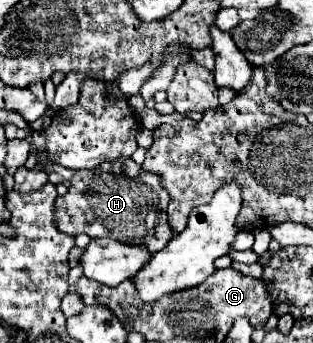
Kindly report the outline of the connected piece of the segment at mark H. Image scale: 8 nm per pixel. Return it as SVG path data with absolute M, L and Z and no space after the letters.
M119 157L111 163L101 163L95 171L75 171L69 191L63 197L57 197L53 215L55 215L57 229L63 233L71 233L71 235L87 233L93 239L111 237L131 245L143 243L151 253L157 253L173 237L171 227L167 223L167 203L169 203L169 195L167 191L163 191L157 175L147 175L133 159Z

